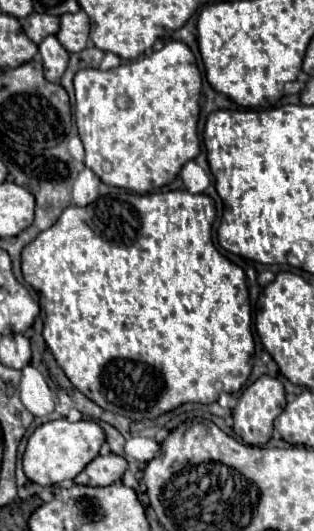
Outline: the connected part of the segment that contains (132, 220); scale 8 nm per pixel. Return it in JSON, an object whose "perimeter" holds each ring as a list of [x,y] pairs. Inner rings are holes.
{"perimeter":[[[113,188],[109,194],[97,198],[89,206],[69,206],[63,210],[61,218],[49,228],[43,230],[31,244],[25,246],[21,254],[21,270],[27,284],[31,284],[41,294],[41,306],[45,308],[45,330],[43,338],[51,348],[57,364],[63,368],[67,378],[77,390],[91,398],[97,406],[127,416],[131,420],[157,418],[165,412],[171,412],[187,402],[211,404],[217,402],[221,392],[239,392],[247,382],[253,368],[255,340],[251,332],[251,306],[249,292],[245,284],[245,272],[227,260],[211,240],[211,226],[215,220],[215,202],[207,194],[189,194],[187,190],[156,191],[146,194],[131,194],[123,188]],[[141,232],[143,240],[137,238]]]}

